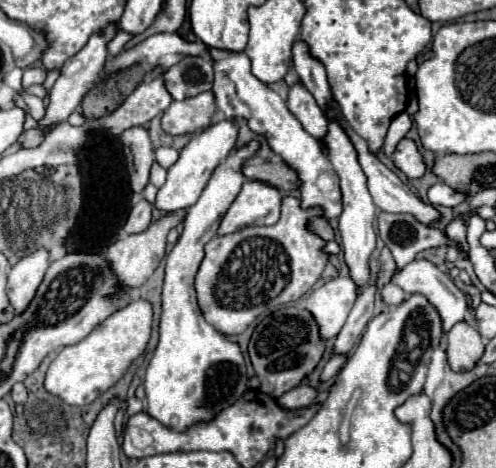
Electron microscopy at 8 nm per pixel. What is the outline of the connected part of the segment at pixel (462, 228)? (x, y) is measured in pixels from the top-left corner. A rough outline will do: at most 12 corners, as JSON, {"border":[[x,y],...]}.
{"border":[[461,218],[447,226],[447,236],[459,242],[463,252],[469,250],[465,232]]}

